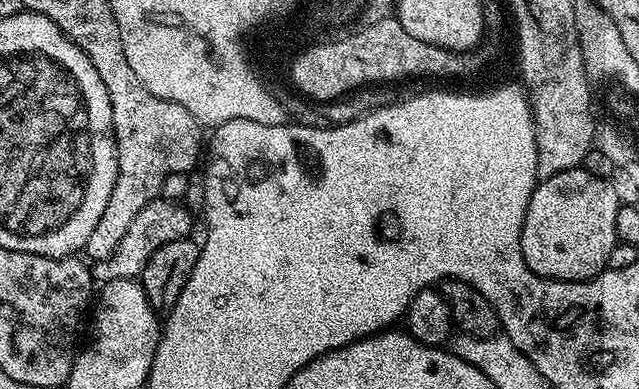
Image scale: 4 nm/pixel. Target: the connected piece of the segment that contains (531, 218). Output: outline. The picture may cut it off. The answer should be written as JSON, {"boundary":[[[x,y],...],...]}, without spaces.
{"boundary":[[[583,166],[562,173],[554,173],[549,179],[540,179],[532,190],[530,205],[522,225],[522,257],[534,273],[547,279],[557,279],[563,283],[579,285],[586,279],[592,279],[608,267],[610,249],[618,241],[615,233],[615,218],[621,203],[615,196],[609,180],[594,177],[594,173],[585,171]]]}

